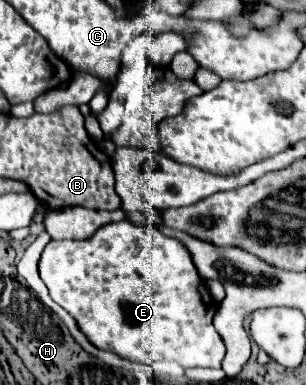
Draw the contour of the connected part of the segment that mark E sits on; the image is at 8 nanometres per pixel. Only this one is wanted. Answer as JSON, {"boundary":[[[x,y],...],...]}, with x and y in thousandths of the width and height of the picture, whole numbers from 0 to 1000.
{"boundary":[[[399,571],[399,577],[373,577],[373,582],[346,582],[333,592],[320,592],[320,603],[307,603],[307,613],[281,618],[281,623],[203,623],[203,629],[163,629],[131,670],[131,717],[144,727],[144,738],[163,753],[163,774],[196,790],[255,842],[255,852],[268,857],[268,868],[327,909],[353,909],[386,919],[392,930],[412,930],[425,940],[477,940],[477,930],[490,940],[516,940],[516,935],[562,935],[582,940],[595,956],[719,956],[725,930],[732,930],[732,888],[719,878],[719,868],[699,857],[693,847],[693,826],[706,810],[706,784],[686,769],[667,727],[647,717],[627,670],[614,660],[614,649],[569,618],[542,618],[523,597],[510,597],[497,582],[431,582],[425,571]]]}

